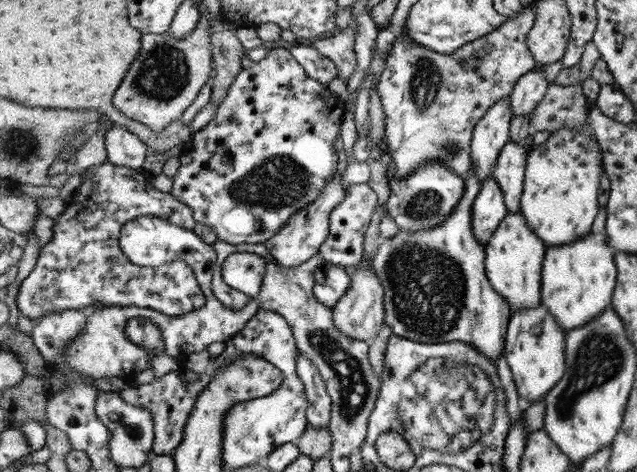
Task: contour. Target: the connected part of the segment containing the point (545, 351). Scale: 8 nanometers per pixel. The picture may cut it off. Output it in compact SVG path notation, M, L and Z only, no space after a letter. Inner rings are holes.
M546 306L516 310L512 314L506 337L506 353L511 372L515 376L518 399L524 408L545 399L564 375L564 330Z

